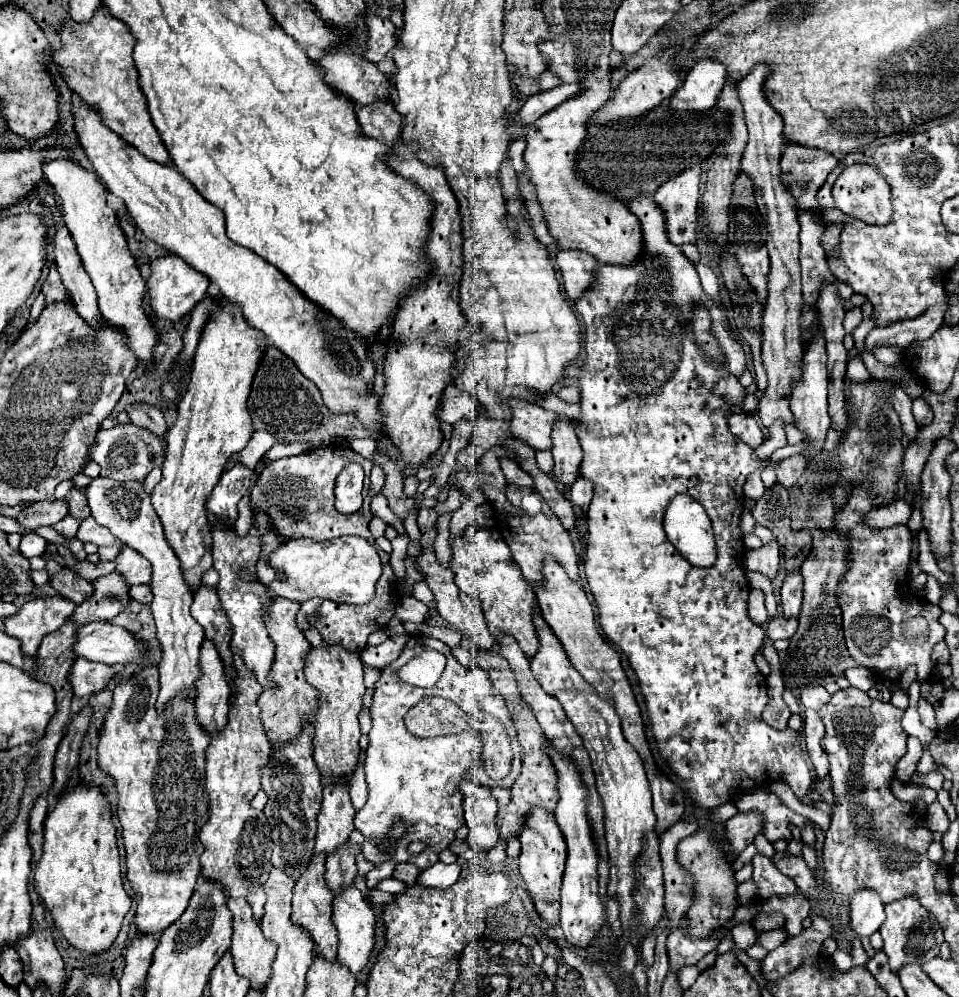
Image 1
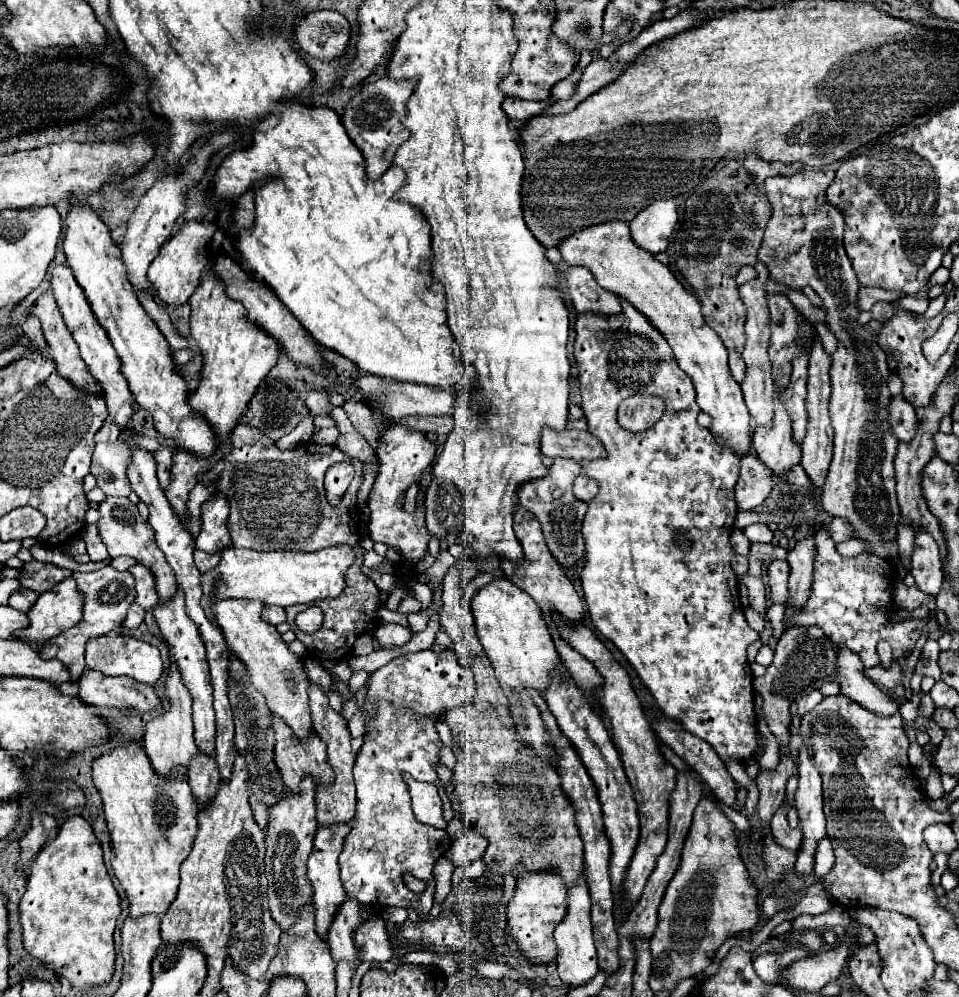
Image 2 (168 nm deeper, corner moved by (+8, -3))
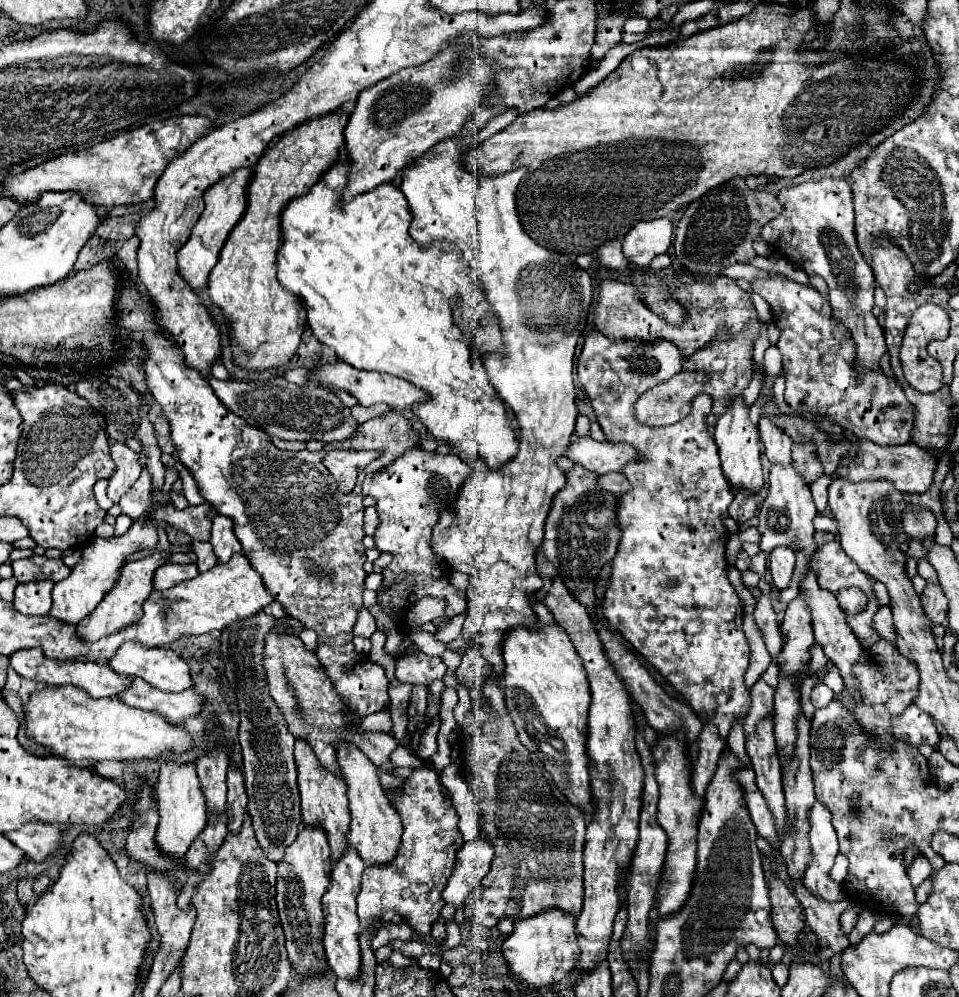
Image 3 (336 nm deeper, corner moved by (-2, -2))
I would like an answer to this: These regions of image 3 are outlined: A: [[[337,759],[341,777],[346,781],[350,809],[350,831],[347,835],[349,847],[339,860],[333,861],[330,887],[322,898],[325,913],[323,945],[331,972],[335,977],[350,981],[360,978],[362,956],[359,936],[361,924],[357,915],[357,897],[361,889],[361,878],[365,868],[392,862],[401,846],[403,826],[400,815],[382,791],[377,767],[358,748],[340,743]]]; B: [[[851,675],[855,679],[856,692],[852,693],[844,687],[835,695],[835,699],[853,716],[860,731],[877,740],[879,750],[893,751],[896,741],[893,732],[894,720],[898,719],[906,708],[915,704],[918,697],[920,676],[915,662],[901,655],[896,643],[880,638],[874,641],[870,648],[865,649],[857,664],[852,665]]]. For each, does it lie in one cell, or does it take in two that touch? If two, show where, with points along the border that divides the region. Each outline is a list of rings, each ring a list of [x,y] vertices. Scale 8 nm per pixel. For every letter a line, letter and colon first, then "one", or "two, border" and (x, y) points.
A: two, border (349, 847), (359, 855), (366, 867)
B: one

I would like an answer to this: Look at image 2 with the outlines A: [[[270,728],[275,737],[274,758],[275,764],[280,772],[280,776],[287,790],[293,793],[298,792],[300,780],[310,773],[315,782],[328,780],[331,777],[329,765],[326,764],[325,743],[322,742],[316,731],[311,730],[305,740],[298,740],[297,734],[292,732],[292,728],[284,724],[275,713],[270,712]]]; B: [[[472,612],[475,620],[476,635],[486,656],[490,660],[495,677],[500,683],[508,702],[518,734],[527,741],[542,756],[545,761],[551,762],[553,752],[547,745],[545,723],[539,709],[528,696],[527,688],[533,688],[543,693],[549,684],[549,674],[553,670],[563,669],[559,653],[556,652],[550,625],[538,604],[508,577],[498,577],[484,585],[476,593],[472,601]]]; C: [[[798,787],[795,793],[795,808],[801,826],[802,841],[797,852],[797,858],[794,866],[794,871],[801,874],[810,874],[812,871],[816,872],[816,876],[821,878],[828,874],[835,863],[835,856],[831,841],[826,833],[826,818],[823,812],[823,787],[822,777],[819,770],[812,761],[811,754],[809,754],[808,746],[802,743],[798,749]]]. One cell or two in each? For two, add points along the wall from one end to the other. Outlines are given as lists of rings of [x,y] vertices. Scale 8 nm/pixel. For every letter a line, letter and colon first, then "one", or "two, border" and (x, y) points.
A: one
B: one
C: two, border (826, 836), (815, 847), (813, 870)

